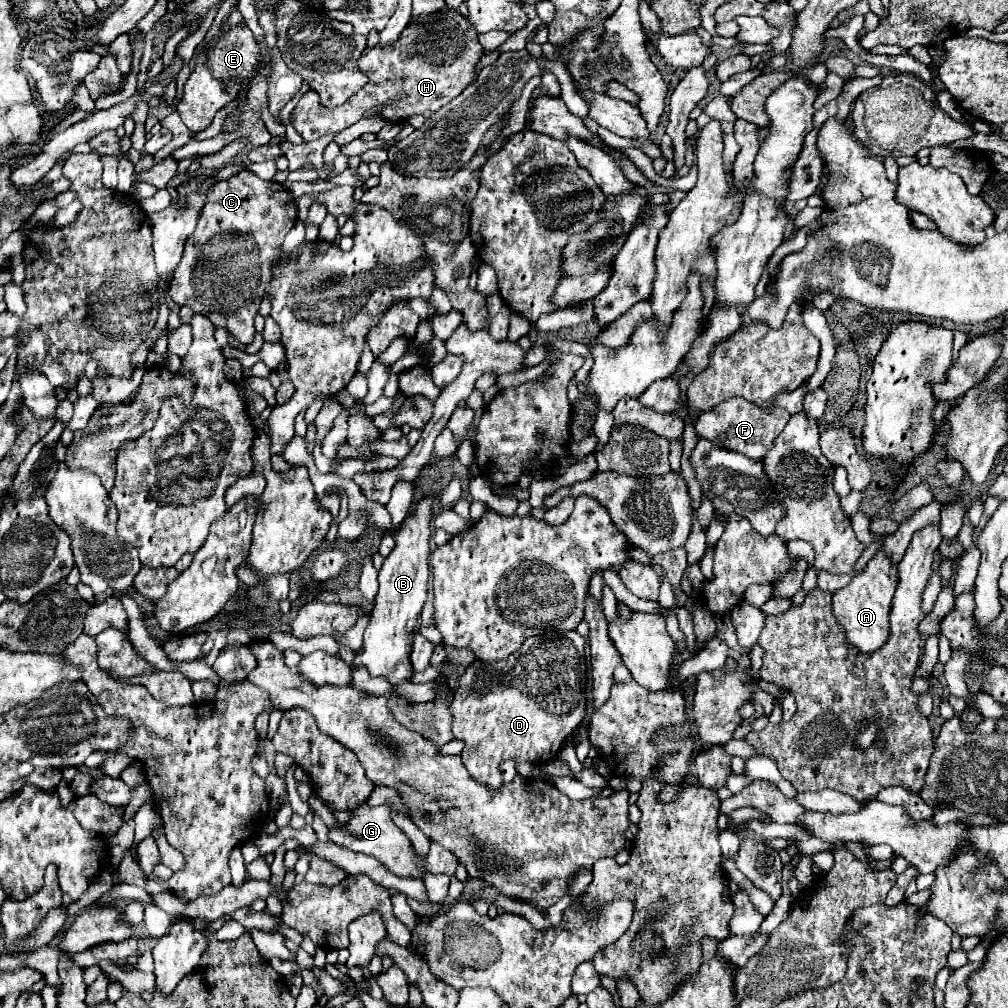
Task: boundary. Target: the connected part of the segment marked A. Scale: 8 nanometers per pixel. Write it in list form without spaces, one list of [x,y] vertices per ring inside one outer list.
[[[880,552],[868,562],[866,570],[852,580],[850,586],[834,592],[832,610],[836,614],[836,620],[840,622],[840,626],[844,626],[848,642],[856,646],[860,652],[872,654],[886,644],[890,636],[888,618],[896,586],[898,586],[898,564],[894,564],[886,552]]]

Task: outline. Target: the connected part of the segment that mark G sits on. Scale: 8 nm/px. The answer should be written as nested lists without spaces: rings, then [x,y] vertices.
[[[360,804],[348,822],[336,822],[328,826],[328,842],[334,842],[338,846],[350,848],[352,852],[374,856],[378,862],[382,862],[390,872],[396,876],[410,876],[410,878],[422,878],[426,874],[424,858],[418,858],[408,836],[390,820],[388,806],[376,806],[368,808],[366,804]]]

